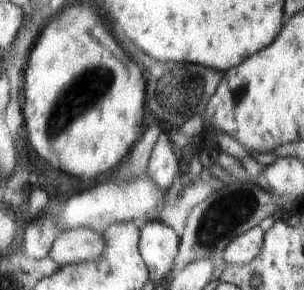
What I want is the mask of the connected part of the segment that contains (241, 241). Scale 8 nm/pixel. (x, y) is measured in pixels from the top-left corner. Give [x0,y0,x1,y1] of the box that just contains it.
[220,226,264,267]

